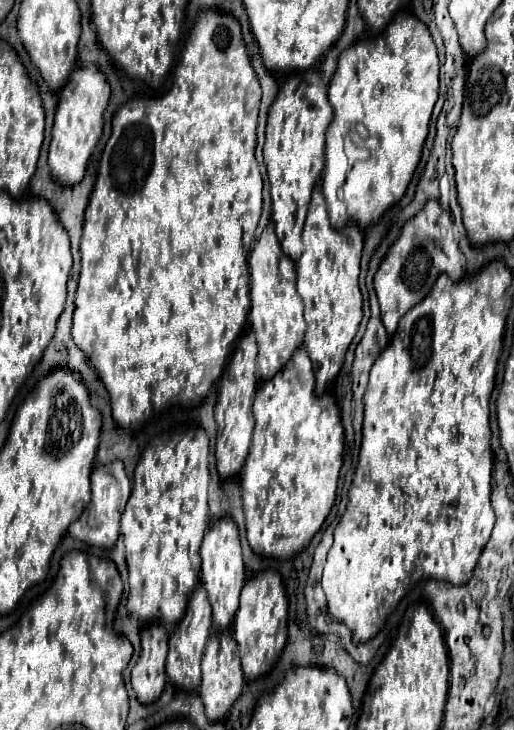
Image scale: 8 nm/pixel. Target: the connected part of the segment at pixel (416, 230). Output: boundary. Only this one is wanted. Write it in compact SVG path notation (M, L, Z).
M429 199L423 209L403 225L399 239L389 247L373 279L381 319L389 335L395 333L399 319L431 291L441 273L447 273L453 281L459 281L463 277L463 253L459 251L451 211L445 209L439 199Z

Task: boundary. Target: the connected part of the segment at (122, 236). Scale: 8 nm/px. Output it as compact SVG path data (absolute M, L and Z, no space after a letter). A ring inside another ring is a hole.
M203 11L197 23L187 35L183 59L175 67L171 89L159 99L135 97L123 103L113 121L111 137L103 149L97 181L85 211L85 225L81 237L81 275L77 287L77 307L73 315L73 341L85 351L91 365L97 369L111 399L113 419L119 427L137 427L147 421L153 411L169 407L173 403L197 405L209 393L213 383L223 373L227 355L231 353L235 339L243 333L249 313L249 267L247 255L255 237L255 229L261 217L261 173L255 161L257 145L257 113L261 101L261 87L247 55L247 45L241 35L239 21L223 11Z

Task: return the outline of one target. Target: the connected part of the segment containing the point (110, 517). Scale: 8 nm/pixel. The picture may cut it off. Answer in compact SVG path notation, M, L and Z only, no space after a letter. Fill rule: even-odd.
M121 461L95 467L91 473L91 503L85 507L83 515L75 523L71 523L69 535L89 545L97 545L105 549L113 547L119 537L119 517L123 513L123 507L129 495L131 495L131 481L127 479L127 473Z

